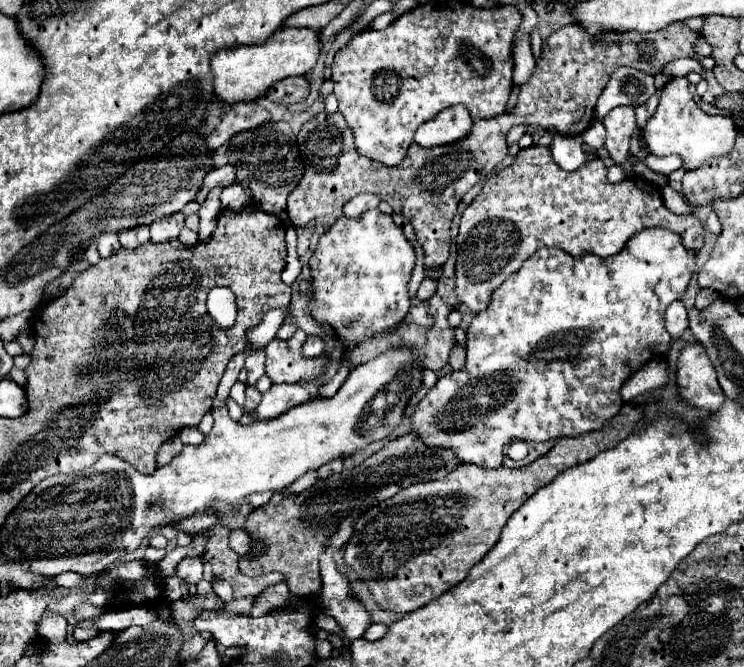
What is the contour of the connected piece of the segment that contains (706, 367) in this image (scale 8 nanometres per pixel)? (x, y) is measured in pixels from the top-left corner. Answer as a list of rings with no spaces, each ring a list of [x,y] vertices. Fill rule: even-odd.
[[[698,341],[682,347],[676,361],[676,385],[678,395],[684,401],[710,413],[718,411],[726,399],[718,385],[714,365],[706,355],[704,345]]]

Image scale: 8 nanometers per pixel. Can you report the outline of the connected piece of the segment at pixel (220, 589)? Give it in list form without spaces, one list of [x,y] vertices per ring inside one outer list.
[[[214,581],[212,587],[214,587],[214,591],[218,593],[218,597],[220,597],[224,603],[232,601],[232,587],[230,587],[228,583],[224,583],[224,581]]]

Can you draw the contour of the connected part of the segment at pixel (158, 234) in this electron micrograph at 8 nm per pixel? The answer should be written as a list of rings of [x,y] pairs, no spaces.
[[[184,213],[172,215],[172,219],[160,219],[150,225],[150,241],[164,243],[164,241],[178,239],[182,227],[184,227]]]

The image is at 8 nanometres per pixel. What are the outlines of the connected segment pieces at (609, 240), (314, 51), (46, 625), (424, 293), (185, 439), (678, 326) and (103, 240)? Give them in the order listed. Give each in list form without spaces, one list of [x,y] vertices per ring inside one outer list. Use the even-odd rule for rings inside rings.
[[[534,145],[522,149],[510,165],[490,175],[482,191],[466,207],[460,221],[458,235],[458,261],[456,261],[456,293],[460,301],[470,307],[472,313],[480,313],[490,305],[492,293],[504,283],[508,275],[520,269],[520,265],[540,247],[560,247],[572,257],[594,253],[598,257],[610,257],[620,253],[630,237],[648,227],[662,227],[678,233],[682,245],[688,251],[698,253],[704,245],[706,229],[694,215],[676,215],[664,207],[660,187],[644,181],[642,177],[628,177],[622,183],[608,183],[606,165],[600,159],[592,159],[580,169],[568,173],[562,171],[550,157],[550,149]]]
[[[282,27],[262,45],[242,45],[220,49],[212,55],[210,67],[214,73],[214,93],[224,103],[256,101],[268,93],[276,81],[290,75],[306,75],[320,55],[320,35],[312,29]]]
[[[46,611],[44,617],[40,619],[38,635],[48,643],[62,643],[66,641],[66,633],[68,633],[68,621],[58,613]]]
[[[426,275],[424,281],[422,281],[422,285],[420,285],[420,289],[418,289],[418,297],[420,297],[420,299],[428,299],[428,297],[432,297],[432,295],[436,293],[437,283],[437,280],[430,279],[430,277]]]
[[[188,427],[188,429],[184,429],[184,431],[180,431],[180,441],[184,443],[184,445],[200,445],[202,441],[204,441],[204,435],[198,431],[198,427]]]
[[[674,301],[664,314],[666,329],[669,334],[679,338],[688,328],[688,313],[682,301]]]
[[[104,233],[100,235],[98,239],[98,253],[100,257],[110,257],[114,251],[120,249],[120,243],[118,243],[118,235],[112,235],[112,233]]]

